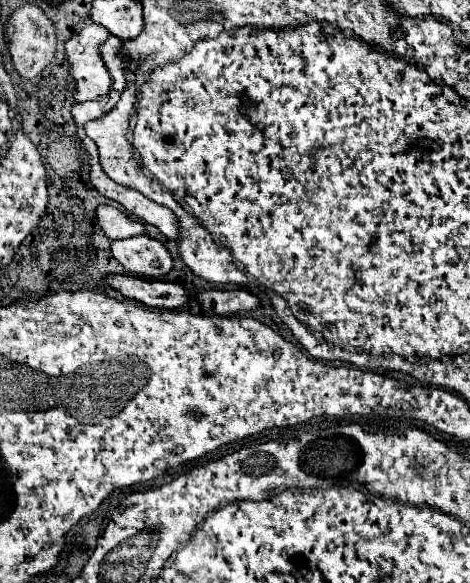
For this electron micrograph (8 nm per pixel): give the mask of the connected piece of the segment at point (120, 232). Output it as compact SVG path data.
M99 206L97 208L97 220L99 220L103 232L111 240L125 240L131 236L145 234L145 226L141 220L129 218L127 214L123 214L121 210L117 210L113 206Z

